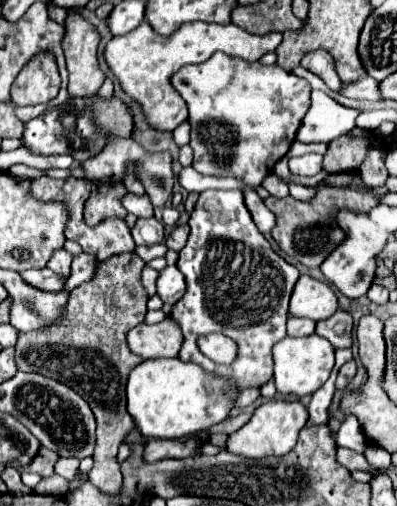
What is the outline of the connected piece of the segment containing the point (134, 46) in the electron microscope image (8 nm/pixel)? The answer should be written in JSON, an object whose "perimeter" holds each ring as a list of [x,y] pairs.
{"perimeter":[[[142,22],[136,30],[124,34],[124,36],[114,36],[104,48],[104,58],[106,58],[108,68],[120,82],[124,94],[140,104],[146,124],[152,130],[172,132],[184,120],[188,120],[186,102],[170,84],[172,74],[180,66],[206,62],[216,50],[220,50],[228,56],[242,58],[246,62],[258,62],[264,54],[274,52],[280,42],[282,42],[280,32],[256,36],[256,34],[242,30],[236,24],[222,26],[222,24],[206,24],[206,22],[182,24],[174,34],[164,38],[164,36],[158,36],[146,22]]]}

